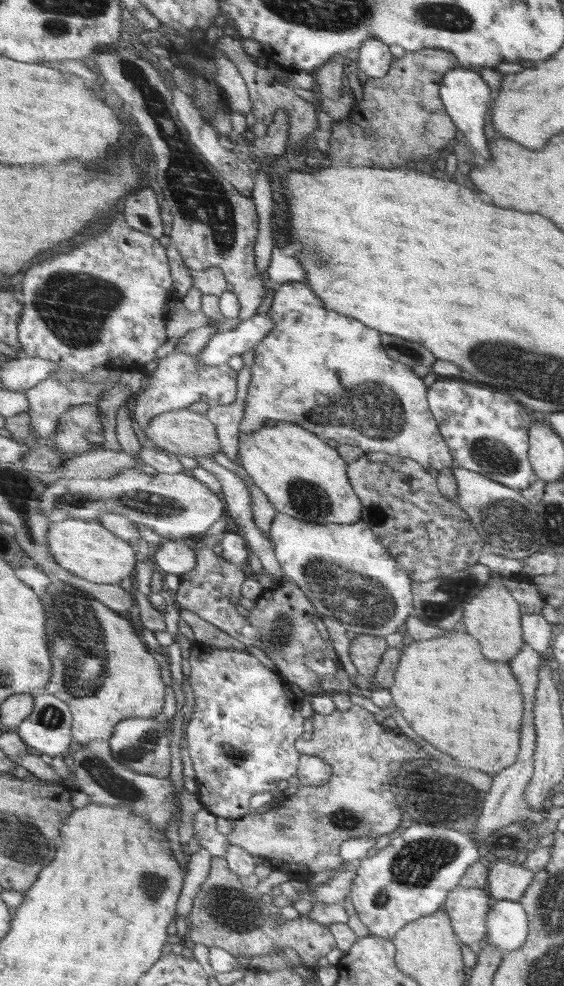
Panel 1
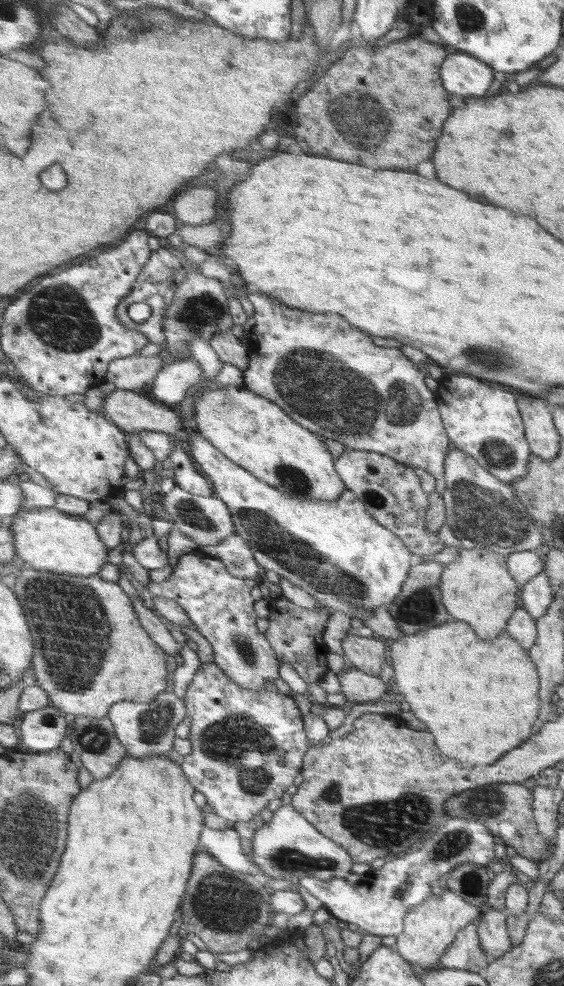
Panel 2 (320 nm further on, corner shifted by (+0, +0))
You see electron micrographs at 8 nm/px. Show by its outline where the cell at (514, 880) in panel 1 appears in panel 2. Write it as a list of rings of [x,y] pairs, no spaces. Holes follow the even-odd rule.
[[[487,906],[483,908],[477,925],[481,949],[491,960],[506,954],[513,946],[506,924],[506,911],[496,911]]]

